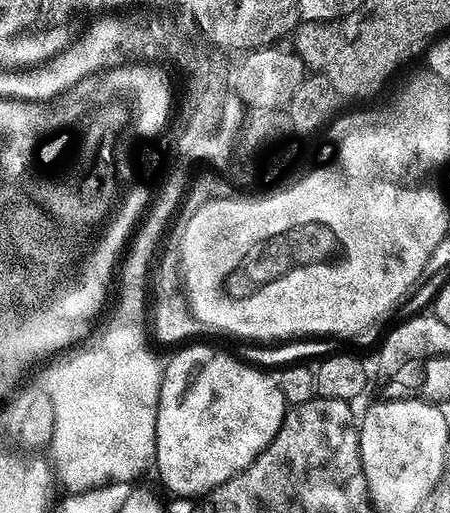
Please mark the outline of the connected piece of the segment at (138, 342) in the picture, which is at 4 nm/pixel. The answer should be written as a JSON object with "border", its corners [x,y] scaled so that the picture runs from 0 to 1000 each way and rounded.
{"border":[[[256,643],[256,651],[231,651],[220,674],[193,674],[184,671],[184,690],[167,690],[158,706],[140,706],[140,713],[122,712],[122,721],[113,721],[113,764],[100,772],[109,780],[122,782],[124,801],[124,842],[122,842],[122,883],[131,897],[131,922],[127,940],[151,965],[184,961],[218,947],[240,945],[247,940],[298,942],[307,924],[318,924],[338,906],[344,889],[344,828],[349,827],[349,795],[353,793],[353,766],[358,764],[358,741],[362,739],[364,700],[351,698],[336,684],[331,651],[309,651],[309,643]]]}

